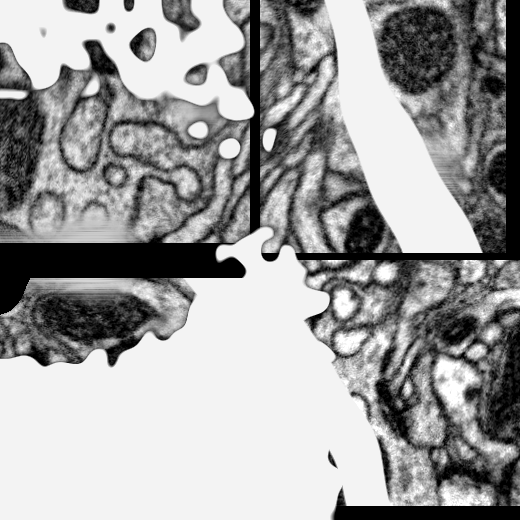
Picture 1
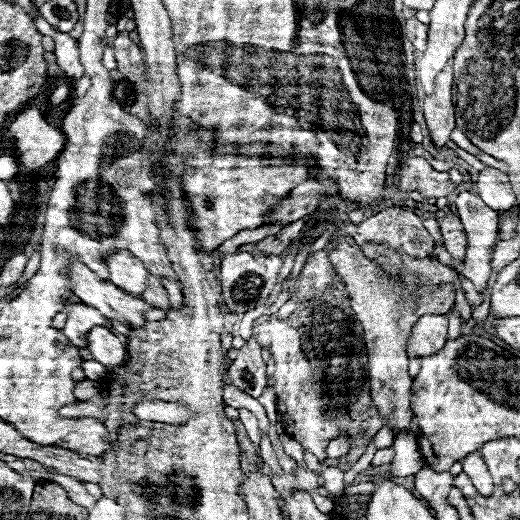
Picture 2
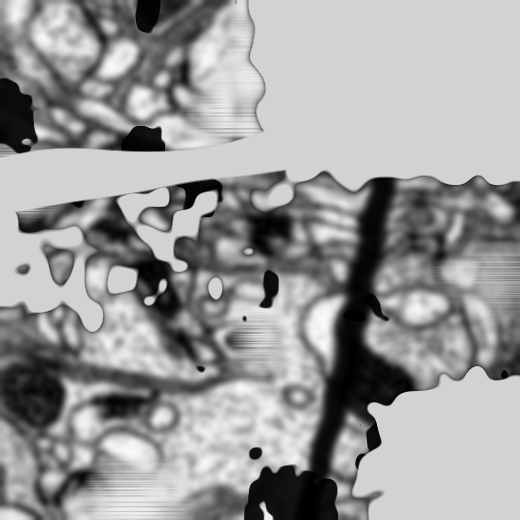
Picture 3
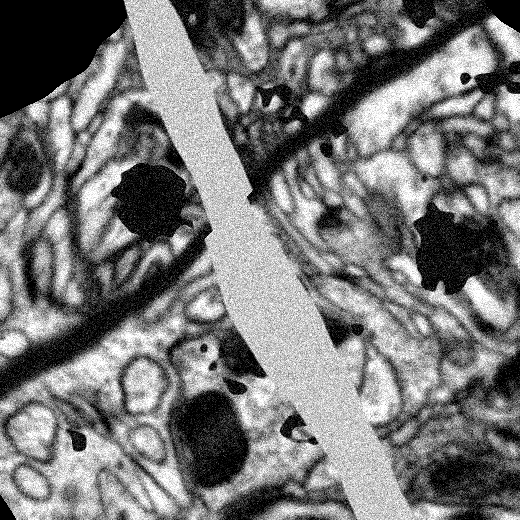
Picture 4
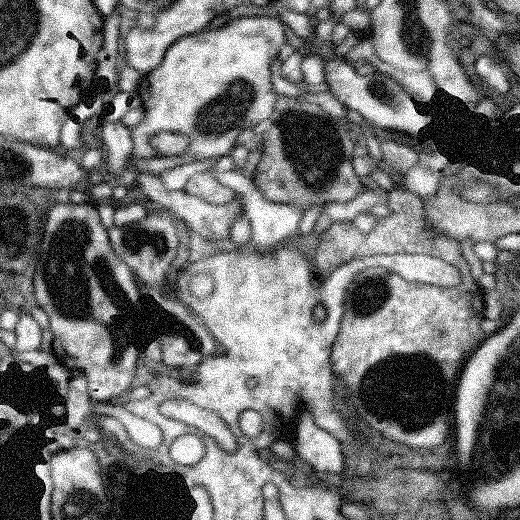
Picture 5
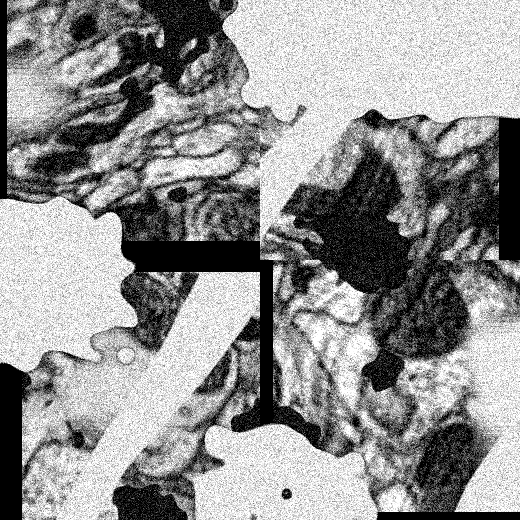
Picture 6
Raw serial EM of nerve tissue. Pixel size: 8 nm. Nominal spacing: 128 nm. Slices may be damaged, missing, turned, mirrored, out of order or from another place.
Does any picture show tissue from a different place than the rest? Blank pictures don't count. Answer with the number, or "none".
2

